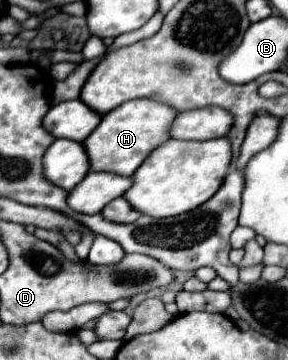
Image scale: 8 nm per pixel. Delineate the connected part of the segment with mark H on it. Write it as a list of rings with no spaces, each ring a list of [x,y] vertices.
[[[133,99],[105,113],[99,127],[83,141],[91,159],[91,171],[113,171],[117,175],[133,175],[151,151],[171,139],[169,129],[177,113],[177,109],[155,99]]]

